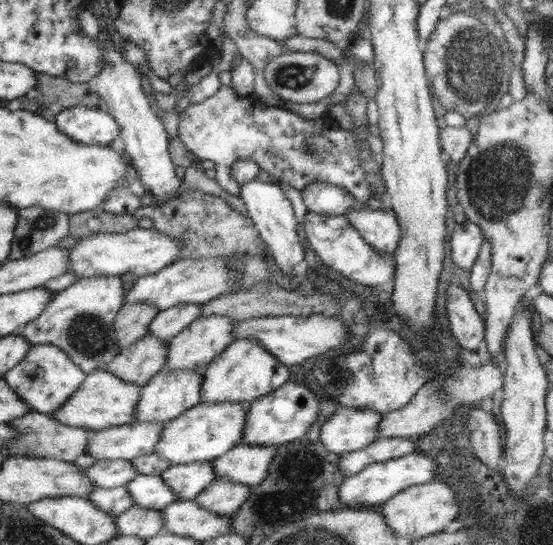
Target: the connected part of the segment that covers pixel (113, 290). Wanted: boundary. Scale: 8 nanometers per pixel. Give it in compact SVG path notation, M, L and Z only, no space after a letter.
M82 277L81 280L54 294L46 304L46 310L17 330L31 345L53 345L68 355L84 372L94 372L112 362L121 353L115 340L114 318L122 308L124 283L120 277Z

